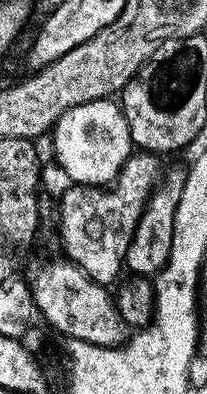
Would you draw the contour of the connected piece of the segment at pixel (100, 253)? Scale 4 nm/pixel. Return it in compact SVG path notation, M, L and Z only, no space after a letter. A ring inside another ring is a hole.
M138 151L127 159L112 187L71 184L63 191L58 201L58 233L66 252L63 254L96 283L110 287L119 280L118 272L123 272L136 223L164 172L164 165L158 161L161 160L155 154Z

